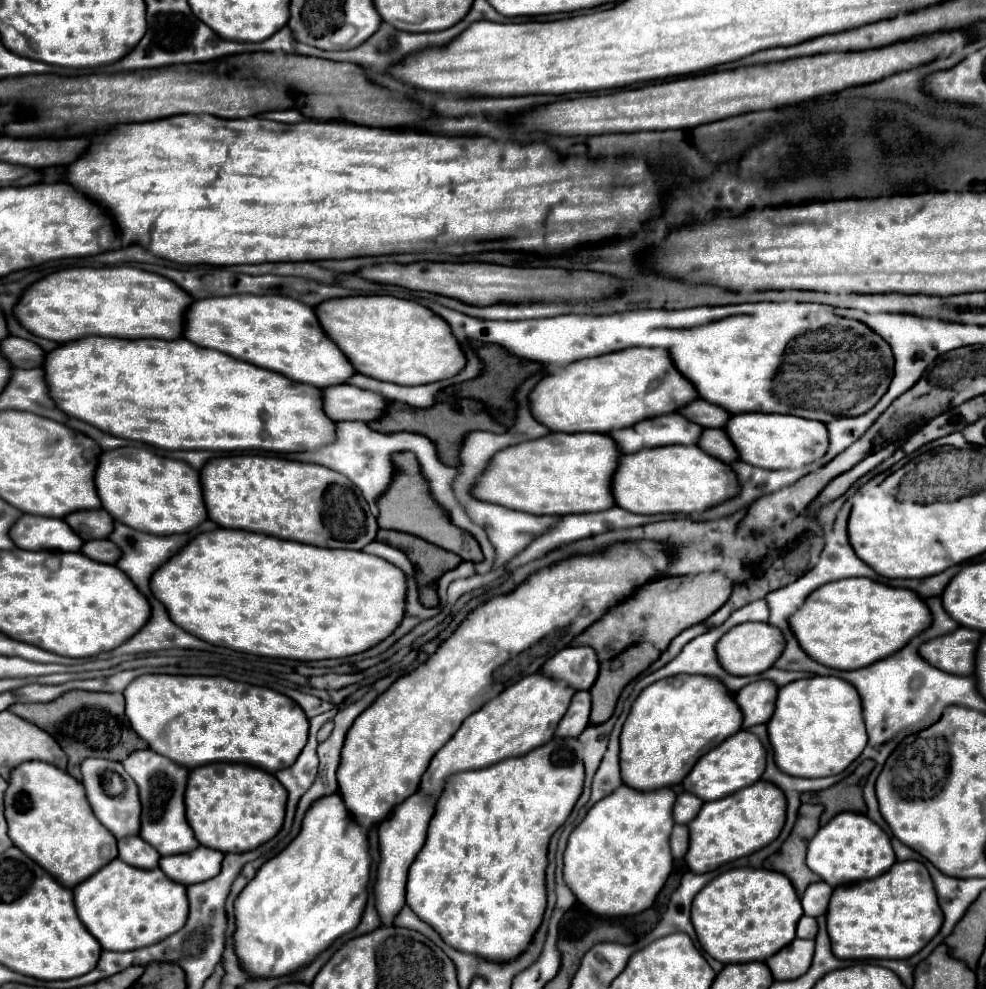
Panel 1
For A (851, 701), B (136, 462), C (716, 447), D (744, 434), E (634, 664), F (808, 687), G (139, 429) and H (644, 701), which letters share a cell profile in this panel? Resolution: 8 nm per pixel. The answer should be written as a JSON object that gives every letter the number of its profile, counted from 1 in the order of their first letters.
{"A":1,"B":2,"C":3,"D":4,"E":5,"F":1,"G":6,"H":7}

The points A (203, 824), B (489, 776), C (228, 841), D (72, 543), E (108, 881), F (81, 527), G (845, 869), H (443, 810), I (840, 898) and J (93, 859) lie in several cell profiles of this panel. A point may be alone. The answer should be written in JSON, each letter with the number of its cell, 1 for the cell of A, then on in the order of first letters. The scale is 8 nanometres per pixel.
{"A":1,"B":2,"C":1,"D":3,"E":4,"F":5,"G":6,"H":2,"I":7,"J":8}

